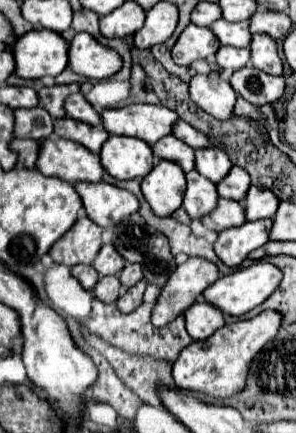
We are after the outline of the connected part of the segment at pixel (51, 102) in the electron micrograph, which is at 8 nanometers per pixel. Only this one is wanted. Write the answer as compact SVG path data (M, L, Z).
M70 83L70 85L52 85L52 87L42 87L38 91L40 97L40 105L52 115L52 117L64 117L66 111L62 111L62 103L66 101L68 95L78 93L80 85L78 83Z

